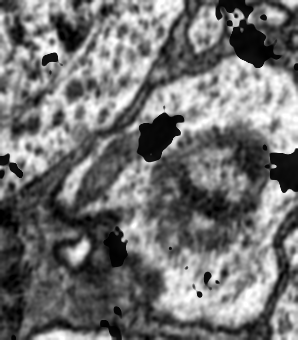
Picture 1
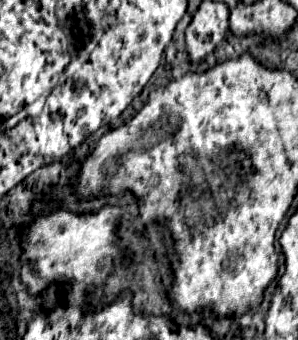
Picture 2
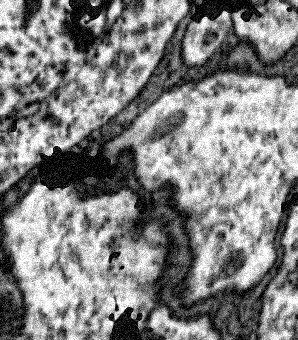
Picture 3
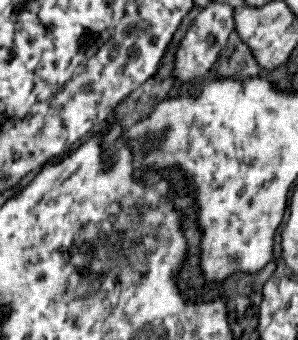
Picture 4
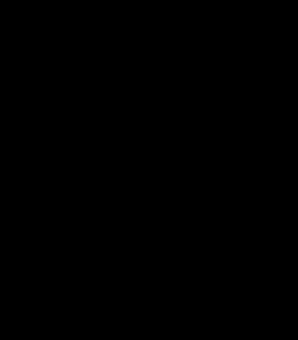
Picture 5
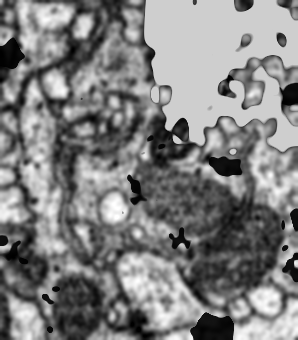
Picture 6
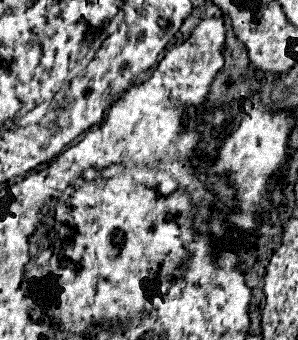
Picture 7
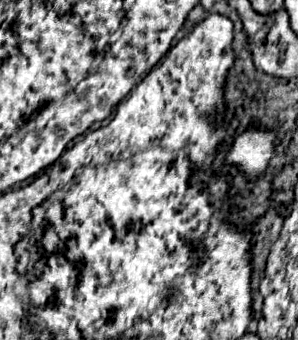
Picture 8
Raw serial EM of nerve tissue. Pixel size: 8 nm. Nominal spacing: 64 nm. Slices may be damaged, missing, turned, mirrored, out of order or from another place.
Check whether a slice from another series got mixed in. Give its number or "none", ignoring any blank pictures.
6

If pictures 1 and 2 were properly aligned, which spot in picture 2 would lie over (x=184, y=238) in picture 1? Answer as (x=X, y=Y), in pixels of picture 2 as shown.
(x=180, y=243)

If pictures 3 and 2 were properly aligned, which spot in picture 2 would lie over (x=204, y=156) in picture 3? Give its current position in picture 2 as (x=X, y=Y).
(x=203, y=158)

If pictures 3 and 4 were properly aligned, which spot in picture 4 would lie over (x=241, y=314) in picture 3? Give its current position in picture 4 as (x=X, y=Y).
(x=244, y=312)

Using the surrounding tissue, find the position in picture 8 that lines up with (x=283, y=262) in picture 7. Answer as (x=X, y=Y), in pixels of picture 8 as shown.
(x=279, y=263)

